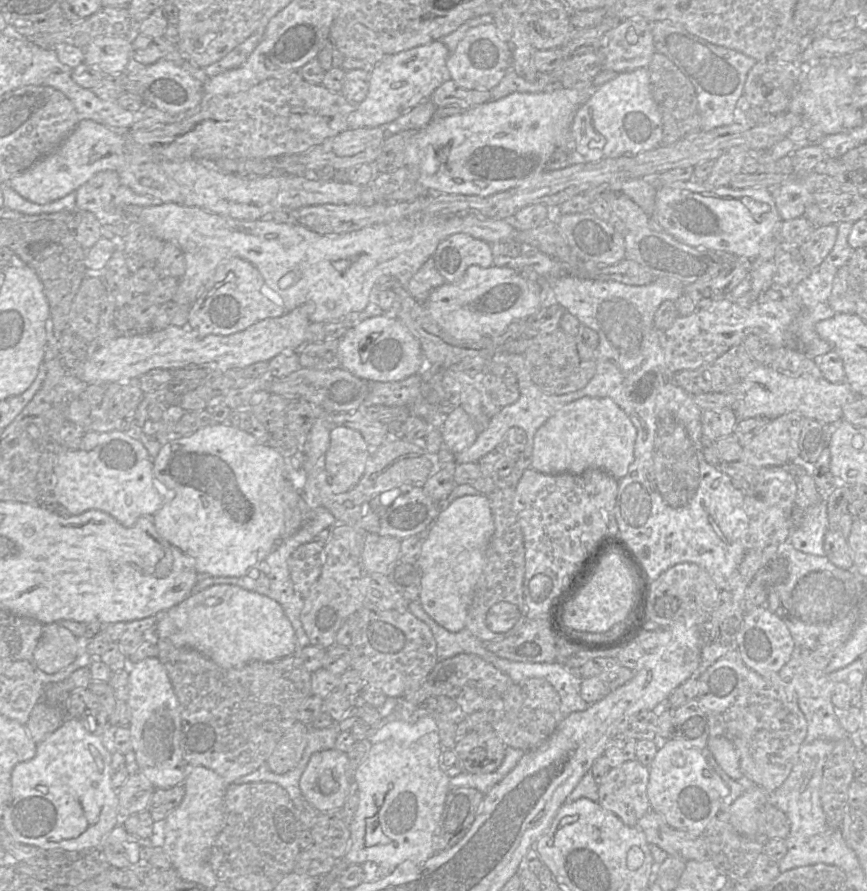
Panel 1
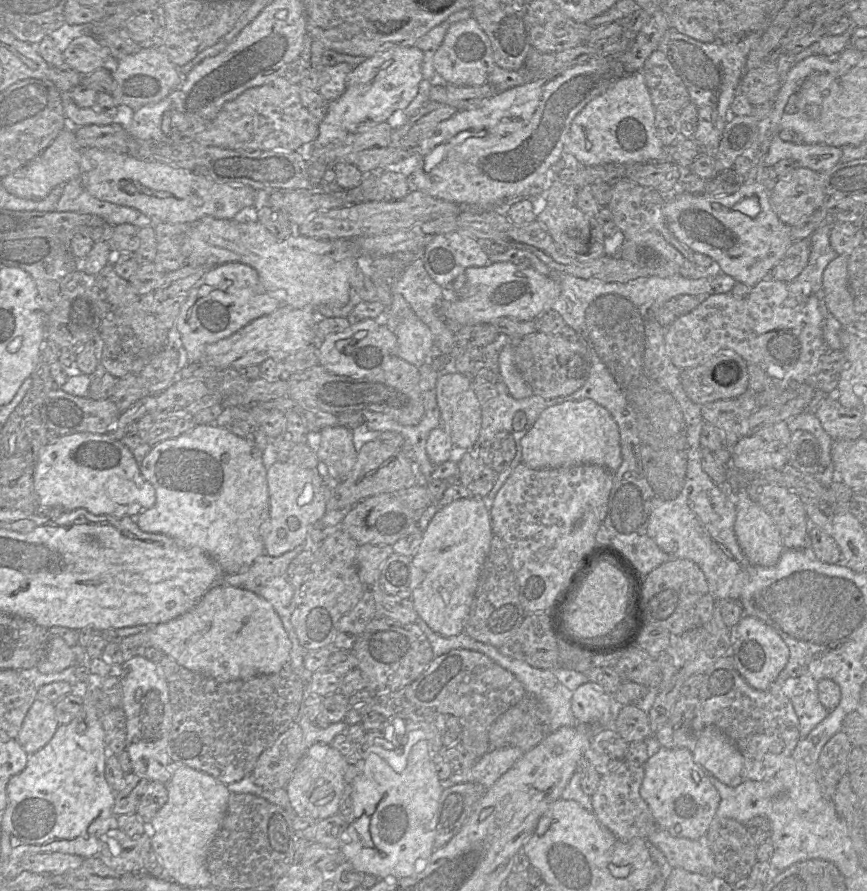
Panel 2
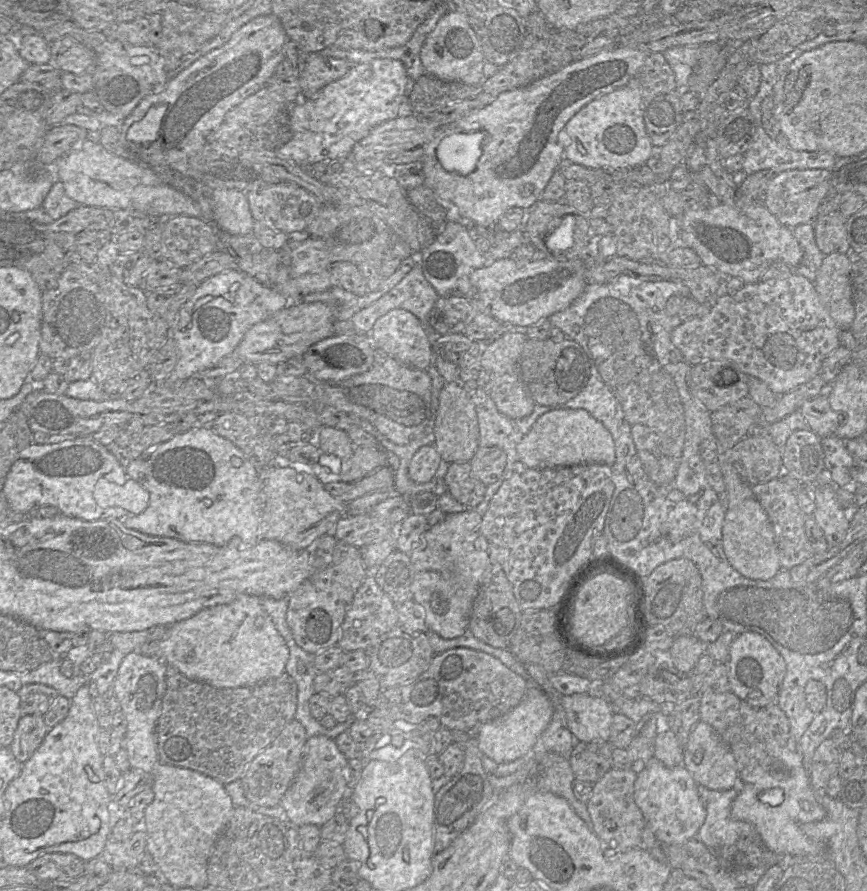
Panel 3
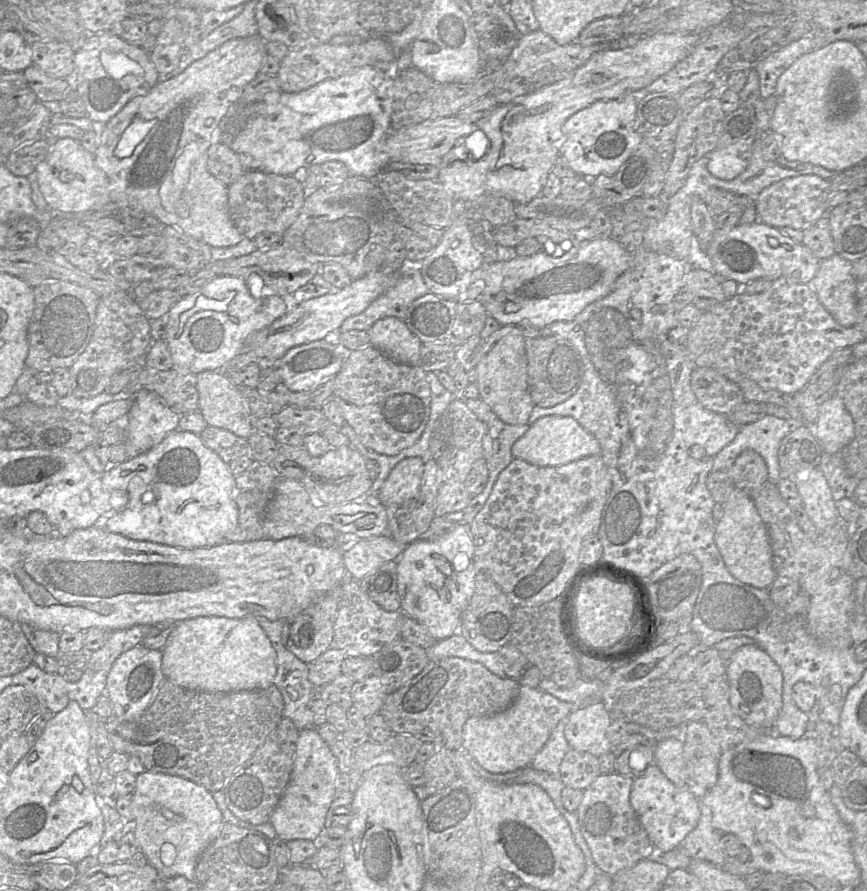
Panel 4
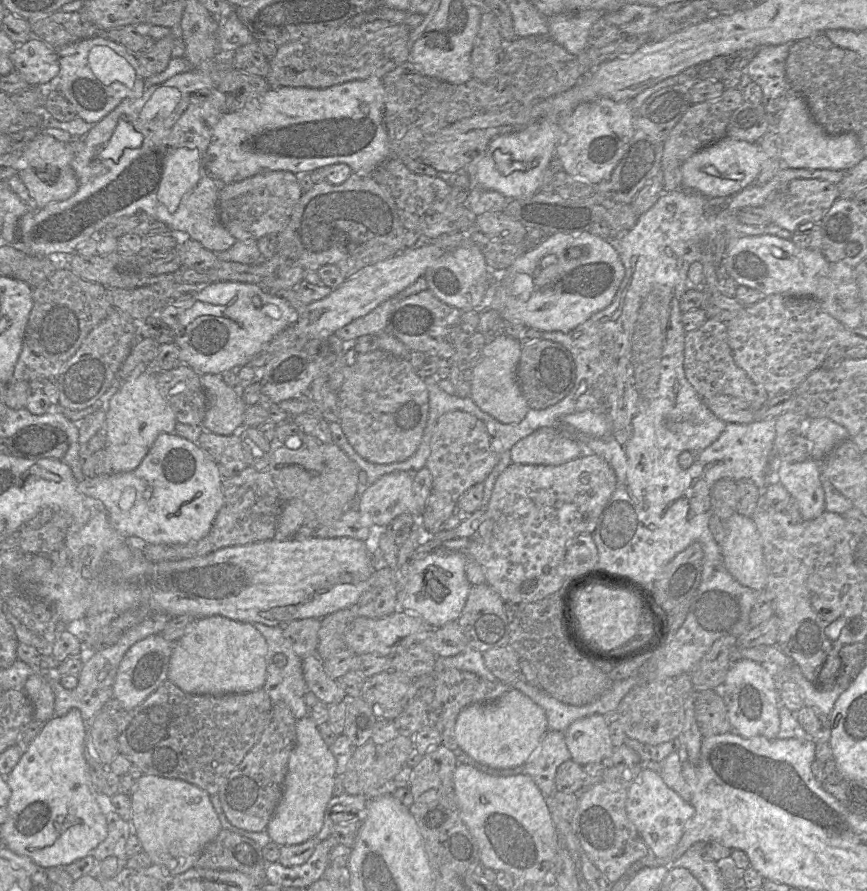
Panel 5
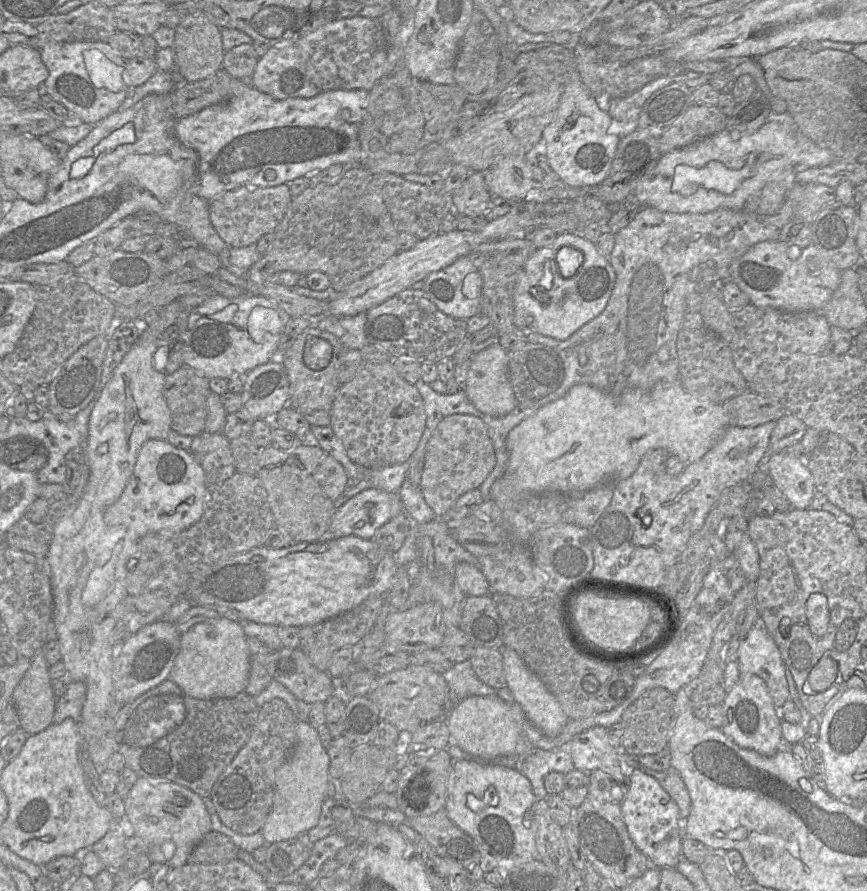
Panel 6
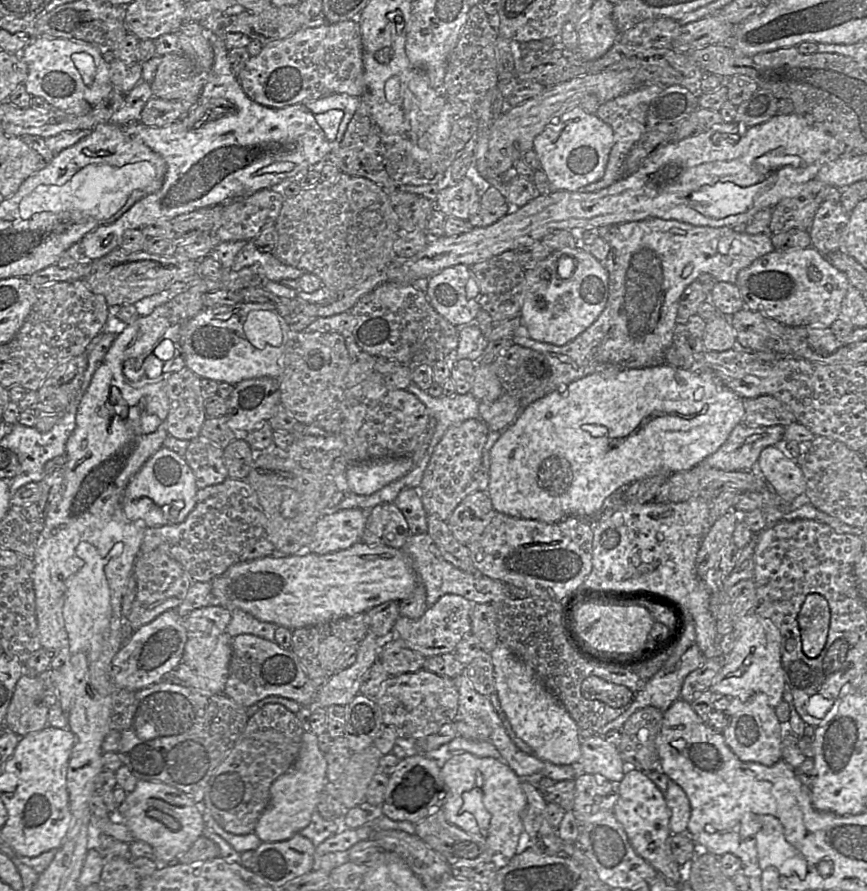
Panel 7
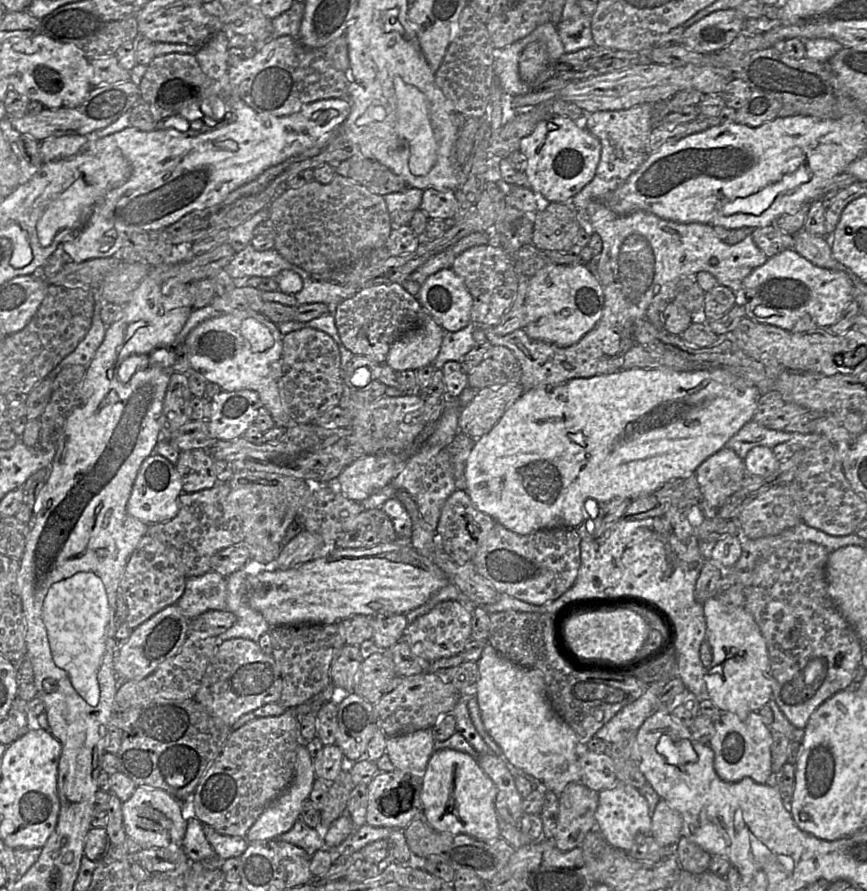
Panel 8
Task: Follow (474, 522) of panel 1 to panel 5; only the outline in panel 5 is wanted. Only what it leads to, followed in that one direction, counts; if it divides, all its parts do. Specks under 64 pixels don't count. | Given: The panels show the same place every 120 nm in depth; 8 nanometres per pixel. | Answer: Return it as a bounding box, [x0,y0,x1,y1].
[404,550,472,628]

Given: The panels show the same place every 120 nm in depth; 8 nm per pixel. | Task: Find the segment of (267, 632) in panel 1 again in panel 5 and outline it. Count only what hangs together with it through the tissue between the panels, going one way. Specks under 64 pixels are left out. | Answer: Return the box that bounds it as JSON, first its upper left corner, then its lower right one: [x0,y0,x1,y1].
[167,616,268,695]

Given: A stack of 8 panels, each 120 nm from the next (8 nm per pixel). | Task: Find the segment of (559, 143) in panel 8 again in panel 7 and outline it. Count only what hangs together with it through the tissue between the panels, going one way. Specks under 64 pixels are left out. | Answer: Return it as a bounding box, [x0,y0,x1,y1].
[533,106,613,191]

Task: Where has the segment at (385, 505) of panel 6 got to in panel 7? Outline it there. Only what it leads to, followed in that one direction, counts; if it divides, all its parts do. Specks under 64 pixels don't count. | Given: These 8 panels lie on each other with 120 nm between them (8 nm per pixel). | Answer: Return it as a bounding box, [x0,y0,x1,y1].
[307,508,367,555]

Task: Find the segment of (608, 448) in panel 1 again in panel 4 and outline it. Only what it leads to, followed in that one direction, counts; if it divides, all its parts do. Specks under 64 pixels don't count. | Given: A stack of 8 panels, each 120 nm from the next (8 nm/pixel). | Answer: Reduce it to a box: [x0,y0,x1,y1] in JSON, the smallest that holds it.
[512,416,600,466]

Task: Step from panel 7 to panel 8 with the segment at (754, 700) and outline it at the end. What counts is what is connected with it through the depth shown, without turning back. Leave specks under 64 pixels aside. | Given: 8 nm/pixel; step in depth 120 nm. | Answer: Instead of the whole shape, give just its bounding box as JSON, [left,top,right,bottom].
[710,711,772,784]

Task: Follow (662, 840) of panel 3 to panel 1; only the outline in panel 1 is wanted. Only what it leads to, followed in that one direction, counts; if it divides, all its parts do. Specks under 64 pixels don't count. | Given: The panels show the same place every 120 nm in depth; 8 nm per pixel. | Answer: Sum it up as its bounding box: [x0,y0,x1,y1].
[647,739,729,836]

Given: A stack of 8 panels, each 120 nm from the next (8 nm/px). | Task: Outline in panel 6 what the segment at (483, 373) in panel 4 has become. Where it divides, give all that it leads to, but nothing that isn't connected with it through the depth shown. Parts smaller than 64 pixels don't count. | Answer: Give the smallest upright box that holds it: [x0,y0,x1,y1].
[465,343,518,416]

